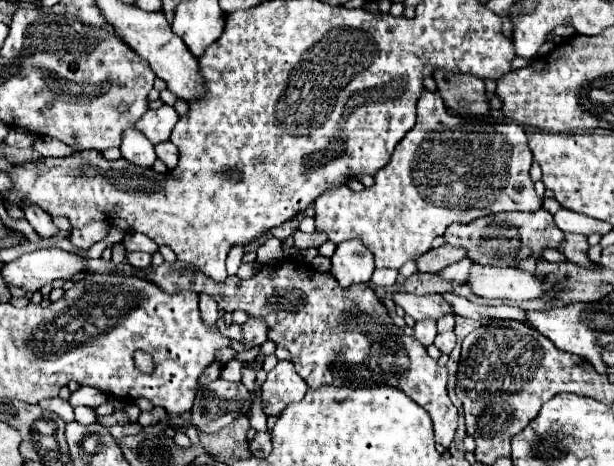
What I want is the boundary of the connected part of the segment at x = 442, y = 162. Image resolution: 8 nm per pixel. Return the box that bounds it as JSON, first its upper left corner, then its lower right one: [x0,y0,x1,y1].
[316,91,542,269]

